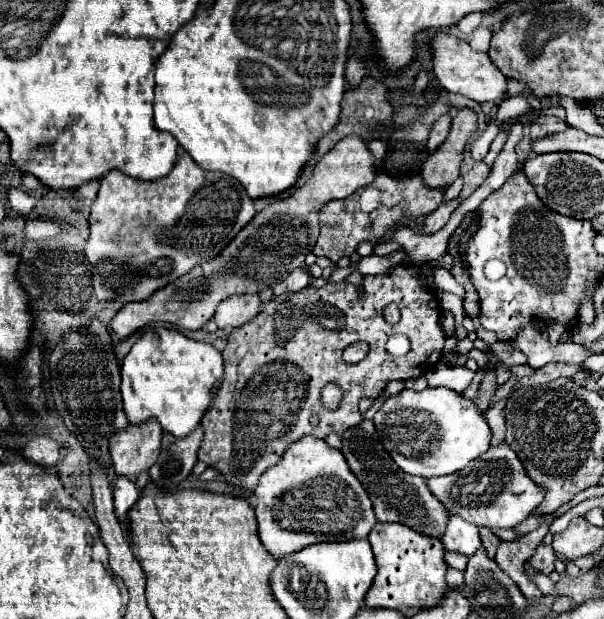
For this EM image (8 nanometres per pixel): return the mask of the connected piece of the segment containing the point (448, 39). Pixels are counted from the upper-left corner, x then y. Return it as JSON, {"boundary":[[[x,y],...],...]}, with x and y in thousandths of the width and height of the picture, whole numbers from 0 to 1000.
{"boundary":[[[720,53],[714,60],[714,102],[717,102],[717,118],[720,128],[737,141],[740,147],[763,150],[790,166],[803,163],[826,163],[836,160],[836,121],[813,102],[806,86],[783,82],[773,66],[757,63],[753,57],[743,53]]]}

